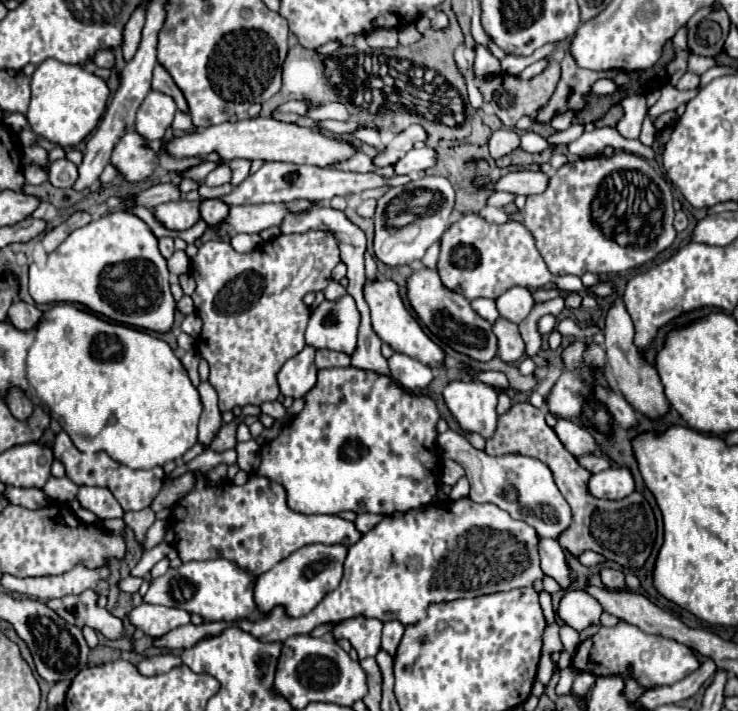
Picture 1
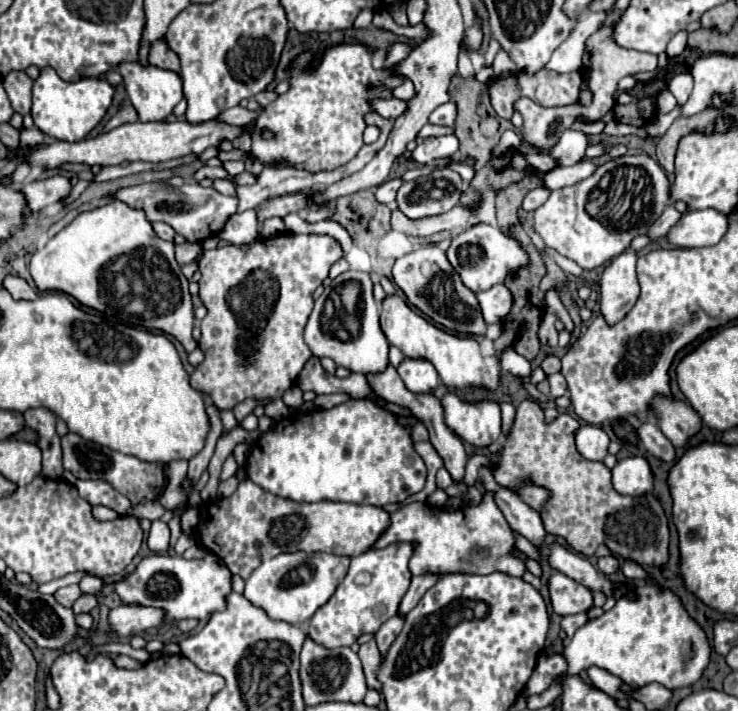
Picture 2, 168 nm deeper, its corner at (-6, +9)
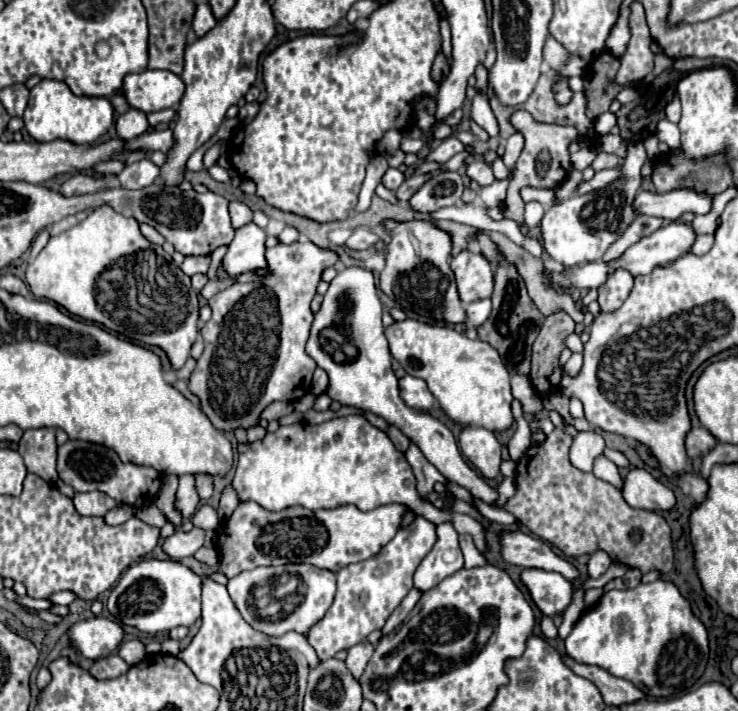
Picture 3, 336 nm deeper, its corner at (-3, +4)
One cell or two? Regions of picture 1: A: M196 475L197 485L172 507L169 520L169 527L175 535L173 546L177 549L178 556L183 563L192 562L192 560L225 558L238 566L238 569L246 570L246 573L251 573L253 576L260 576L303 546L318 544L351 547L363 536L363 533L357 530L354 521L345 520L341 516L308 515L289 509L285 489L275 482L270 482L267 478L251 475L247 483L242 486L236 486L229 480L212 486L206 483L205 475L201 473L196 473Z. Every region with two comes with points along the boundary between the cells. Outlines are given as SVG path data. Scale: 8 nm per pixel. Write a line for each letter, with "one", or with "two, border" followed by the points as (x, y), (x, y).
A: one

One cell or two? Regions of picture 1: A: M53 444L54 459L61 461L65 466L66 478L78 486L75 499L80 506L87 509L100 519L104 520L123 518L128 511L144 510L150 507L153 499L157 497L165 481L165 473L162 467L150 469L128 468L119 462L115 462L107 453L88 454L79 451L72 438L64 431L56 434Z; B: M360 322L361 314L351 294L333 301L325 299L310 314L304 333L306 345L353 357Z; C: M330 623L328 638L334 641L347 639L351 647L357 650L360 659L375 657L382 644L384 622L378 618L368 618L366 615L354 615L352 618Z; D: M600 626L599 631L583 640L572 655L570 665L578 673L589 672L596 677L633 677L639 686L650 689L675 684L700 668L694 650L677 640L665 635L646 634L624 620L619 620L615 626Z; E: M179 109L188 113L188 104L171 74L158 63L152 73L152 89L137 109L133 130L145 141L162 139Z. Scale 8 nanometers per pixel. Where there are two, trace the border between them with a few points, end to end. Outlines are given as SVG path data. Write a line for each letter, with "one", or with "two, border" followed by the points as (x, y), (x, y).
A: two, border (78, 486), (94, 485), (107, 488), (126, 512)
B: one
C: one
D: one
E: two, border (152, 89), (166, 93), (173, 100), (177, 108)

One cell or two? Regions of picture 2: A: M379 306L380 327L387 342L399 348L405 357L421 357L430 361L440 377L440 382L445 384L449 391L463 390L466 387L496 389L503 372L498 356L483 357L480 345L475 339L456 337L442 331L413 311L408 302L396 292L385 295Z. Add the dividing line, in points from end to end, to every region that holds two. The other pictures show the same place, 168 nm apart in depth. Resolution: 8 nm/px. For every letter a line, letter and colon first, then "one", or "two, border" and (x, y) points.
A: one

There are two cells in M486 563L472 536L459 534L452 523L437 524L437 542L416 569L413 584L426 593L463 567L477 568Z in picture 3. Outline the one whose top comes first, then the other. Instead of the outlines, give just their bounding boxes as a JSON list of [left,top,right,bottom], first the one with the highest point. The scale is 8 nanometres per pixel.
[[414,523,463,593],[459,534,487,568]]

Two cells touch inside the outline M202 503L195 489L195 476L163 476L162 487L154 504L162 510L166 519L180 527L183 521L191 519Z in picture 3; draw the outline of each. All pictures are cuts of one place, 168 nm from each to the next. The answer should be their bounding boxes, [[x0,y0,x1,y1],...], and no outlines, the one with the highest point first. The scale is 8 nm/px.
[[154,475,183,527],[174,476,202,520]]

